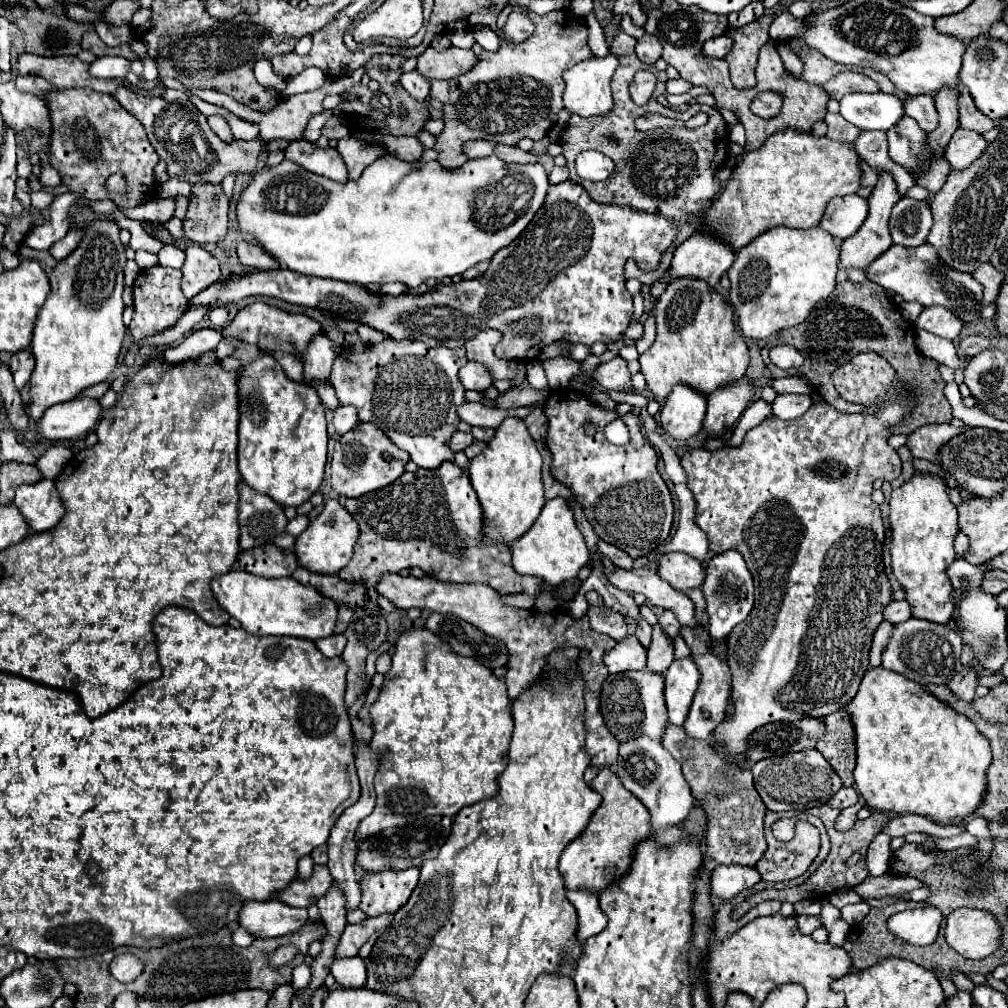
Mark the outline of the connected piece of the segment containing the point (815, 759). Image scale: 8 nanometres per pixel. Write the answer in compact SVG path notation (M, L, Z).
M816 751L788 753L784 757L762 759L752 765L754 787L762 797L768 811L804 811L816 805L828 803L830 797L842 787L840 777L830 767L830 763Z

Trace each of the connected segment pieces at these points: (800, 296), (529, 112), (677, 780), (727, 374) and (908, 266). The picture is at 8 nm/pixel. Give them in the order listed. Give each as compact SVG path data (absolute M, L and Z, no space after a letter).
M774 227L742 251L728 269L730 277L730 305L738 315L740 333L746 339L766 339L786 327L802 323L812 307L830 297L836 287L840 251L832 235L820 227L788 229Z
M506 7L500 15L498 27L504 27L508 15L520 9L536 25L536 33L524 43L512 47L500 43L498 53L484 51L478 57L478 63L468 73L450 79L450 81L432 81L430 95L444 103L446 129L436 137L436 151L440 153L438 163L446 169L460 167L468 161L462 145L474 139L486 139L504 145L516 145L520 139L530 137L534 141L548 135L550 127L558 121L558 111L562 109L562 71L574 67L580 61L586 61L592 55L588 47L588 29L586 23L568 9L550 11L546 15L536 15L525 7Z
M632 737L632 741L622 741L614 771L624 787L634 793L650 811L652 829L656 833L654 837L660 845L674 845L686 837L680 829L680 823L688 819L694 797L686 779L682 777L680 763L668 753L668 749L664 749L660 741L652 741L650 737Z
M678 279L658 299L656 305L656 341L640 355L640 371L646 377L648 391L666 399L674 385L688 385L702 395L728 387L746 375L748 347L736 331L732 307L710 291L702 279Z
M892 245L888 251L884 251L868 269L864 269L868 281L882 285L886 291L894 291L904 301L918 301L924 307L942 305L950 309L956 317L960 317L964 323L978 321L978 313L982 309L982 285L974 281L970 273L960 273L950 267L946 267L936 249L932 245L920 245L920 247L900 247Z

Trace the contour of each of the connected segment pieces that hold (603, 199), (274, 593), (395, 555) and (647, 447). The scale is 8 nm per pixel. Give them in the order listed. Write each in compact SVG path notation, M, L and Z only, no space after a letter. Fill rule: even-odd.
M624 31L618 33L610 45L610 51L618 57L620 65L612 77L612 93L614 93L614 109L604 115L604 117L580 117L580 115L572 115L562 137L560 137L560 145L562 145L562 155L566 157L568 161L568 171L570 171L570 179L578 185L582 185L588 195L596 201L596 203L612 203L612 205L626 205L626 207L632 207L636 211L644 211L644 213L652 213L652 215L664 215L668 217L670 221L674 221L676 225L682 225L682 231L678 233L684 233L684 235L694 235L694 225L690 223L690 215L698 217L704 209L708 209L716 197L716 193L720 191L720 185L716 181L716 171L718 167L722 165L722 161L726 159L726 145L728 145L728 127L726 127L726 121L722 119L722 115L716 111L716 109L706 109L706 113L710 115L708 123L704 127L698 127L698 129L686 129L686 127L674 127L674 129L654 129L654 131L648 131L648 133L642 133L636 129L634 125L634 119L648 113L648 109L656 109L656 107L662 107L656 103L658 95L664 93L664 81L668 81L668 75L666 71L658 71L654 65L644 65L636 53L634 53L634 45L636 45L636 39L626 35ZM640 69L648 69L648 71L654 71L654 75L658 77L658 83L660 87L654 89L654 95L652 99L648 101L646 107L638 107L634 105L634 101L630 99L628 95L628 85L634 77L636 71ZM586 149L596 149L604 155L608 155L612 161L614 161L614 173L602 181L602 183L590 183L586 179L580 179L576 175L576 169L574 169L574 159L578 153L586 151Z
M234 569L222 577L216 577L216 581L212 581L212 591L220 607L238 619L240 625L252 635L290 635L316 641L330 637L336 625L338 605L292 577L264 579Z
M446 461L444 465L436 467L436 469L418 469L416 473L404 473L400 477L400 481L392 483L392 485L386 485L378 491L372 491L372 493L366 493L362 497L356 497L356 499L346 499L344 501L344 507L346 511L358 521L360 525L360 537L354 545L354 555L350 559L350 563L338 573L340 579L356 579L356 581L362 581L366 587L376 587L376 581L382 579L384 573L398 573L402 569L410 569L410 567L420 567L426 575L430 577L436 577L440 581L454 581L454 583L488 583L490 587L494 587L498 593L502 595L510 595L510 593L528 593L528 595L538 595L540 589L550 589L554 591L552 587L546 587L540 579L536 577L526 577L526 575L516 575L514 569L512 569L512 563L510 563L510 547L508 545L488 545L488 541L482 537L482 509L480 509L480 503L478 503L478 497L476 497L476 491L472 489L470 485L470 477L468 477L468 469L462 469L458 467L456 463L452 461Z
M570 387L550 391L544 413L548 417L546 445L552 453L550 473L574 493L596 535L634 559L656 551L670 535L674 509L670 491L656 469L656 451L642 433L640 419L634 413L622 417L630 431L630 441L618 447L604 437L604 427L616 419L616 411L598 409L582 393ZM586 421L596 425L594 437L584 433Z

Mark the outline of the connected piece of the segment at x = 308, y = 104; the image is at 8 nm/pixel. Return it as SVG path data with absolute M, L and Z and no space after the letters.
M360 67L352 75L342 77L342 79L328 79L320 89L310 91L310 93L300 93L296 97L288 97L288 99L280 99L278 105L270 111L270 113L260 113L260 123L256 123L260 127L260 135L264 141L274 141L274 139L286 139L286 141L302 141L304 139L304 129L308 125L308 119L314 113L322 111L322 99L326 95L334 95L334 93L344 93L346 89L350 89L354 83L358 83L365 74L363 67Z

